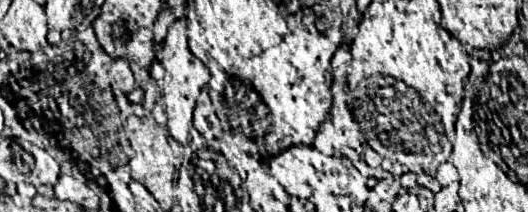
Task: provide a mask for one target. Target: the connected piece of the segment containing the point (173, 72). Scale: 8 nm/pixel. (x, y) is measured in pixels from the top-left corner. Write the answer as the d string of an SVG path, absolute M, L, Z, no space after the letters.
M178 18L176 22L170 24L166 40L160 50L160 58L162 58L160 64L166 72L164 82L162 82L162 98L164 98L166 114L168 114L168 126L166 126L168 134L170 134L170 138L180 142L182 146L188 146L190 144L190 130L192 130L192 112L194 112L200 90L210 80L210 72L198 58L194 58L190 54L190 50L186 46L184 28L186 28L186 18Z

